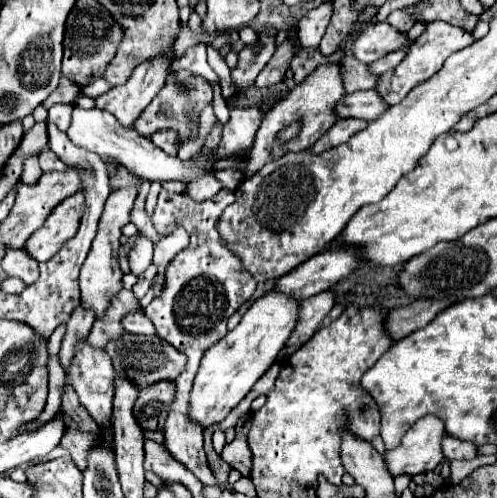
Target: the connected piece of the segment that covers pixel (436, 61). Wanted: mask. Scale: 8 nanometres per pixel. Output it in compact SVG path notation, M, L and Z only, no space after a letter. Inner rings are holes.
M432 20L432 22L428 22L428 24L426 24L426 30L424 30L424 32L414 40L414 44L406 50L404 60L402 60L396 68L384 72L384 74L378 78L376 92L382 96L382 100L384 100L388 106L398 104L400 100L406 98L406 94L408 94L414 86L418 86L420 82L428 80L432 74L436 74L436 72L442 68L444 60L446 60L450 54L454 54L454 52L458 52L458 50L470 46L472 42L474 42L474 38L472 38L472 34L468 34L466 30L460 30L460 28L456 28L456 26L448 24L448 22L442 22L442 20Z

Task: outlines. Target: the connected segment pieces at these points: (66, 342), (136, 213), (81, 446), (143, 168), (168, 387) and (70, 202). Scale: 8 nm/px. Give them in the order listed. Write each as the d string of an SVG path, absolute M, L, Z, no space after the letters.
M82 304L72 312L70 320L66 322L66 334L64 334L64 340L62 340L62 350L60 350L60 364L66 368L68 362L72 360L72 354L74 354L74 344L80 340L80 338L86 338L90 334L90 328L94 324L96 316L94 316L94 310L88 310L84 308Z
M146 181L140 187L138 195L131 210L131 222L134 223L138 230L153 243L158 242L161 236L157 233L151 218L145 210L145 202L150 189L150 182Z
M64 384L62 388L62 406L58 414L62 416L66 426L60 446L66 448L72 460L76 462L76 466L84 470L88 450L92 450L92 446L98 442L98 434L96 434L98 424L90 418L88 410L84 410L84 406L78 402L76 392L72 390L70 384Z
M74 108L72 112L72 122L68 128L68 138L76 144L82 146L86 150L92 150L96 154L100 154L102 158L114 158L116 162L120 162L122 166L126 166L130 172L134 172L136 176L142 176L146 180L194 180L198 176L204 176L206 172L200 168L200 164L204 162L214 162L214 152L210 154L198 154L186 162L182 162L176 156L168 156L164 154L160 148L156 148L148 138L136 134L134 128L122 130L122 126L112 118L112 114L104 112L104 110L82 110L82 108Z
M162 380L152 386L140 388L132 412L142 430L158 430L158 432L164 430L166 412L170 408L174 392L176 388L172 386L170 380Z
M76 192L62 200L36 230L36 234L26 240L26 254L36 262L50 260L60 250L60 246L64 246L64 242L76 234L80 214L84 214L84 194Z

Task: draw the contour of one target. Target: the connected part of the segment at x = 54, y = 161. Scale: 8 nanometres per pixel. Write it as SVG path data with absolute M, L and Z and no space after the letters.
M42 152L42 156L40 156L40 166L42 166L44 172L48 172L48 170L64 170L64 168L66 168L52 152Z

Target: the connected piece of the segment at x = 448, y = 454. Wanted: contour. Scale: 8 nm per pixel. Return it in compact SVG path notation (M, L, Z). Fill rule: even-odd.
M444 436L442 454L444 454L444 460L470 460L470 458L476 458L478 452L476 452L476 446L472 446L472 442L460 442L456 438Z

